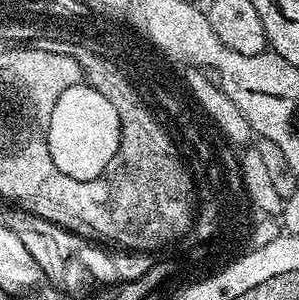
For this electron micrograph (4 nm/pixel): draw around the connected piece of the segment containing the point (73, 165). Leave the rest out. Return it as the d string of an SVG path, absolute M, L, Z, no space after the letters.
M90 85L67 89L49 118L49 152L51 161L67 177L97 179L107 169L120 148L119 113L102 93Z

